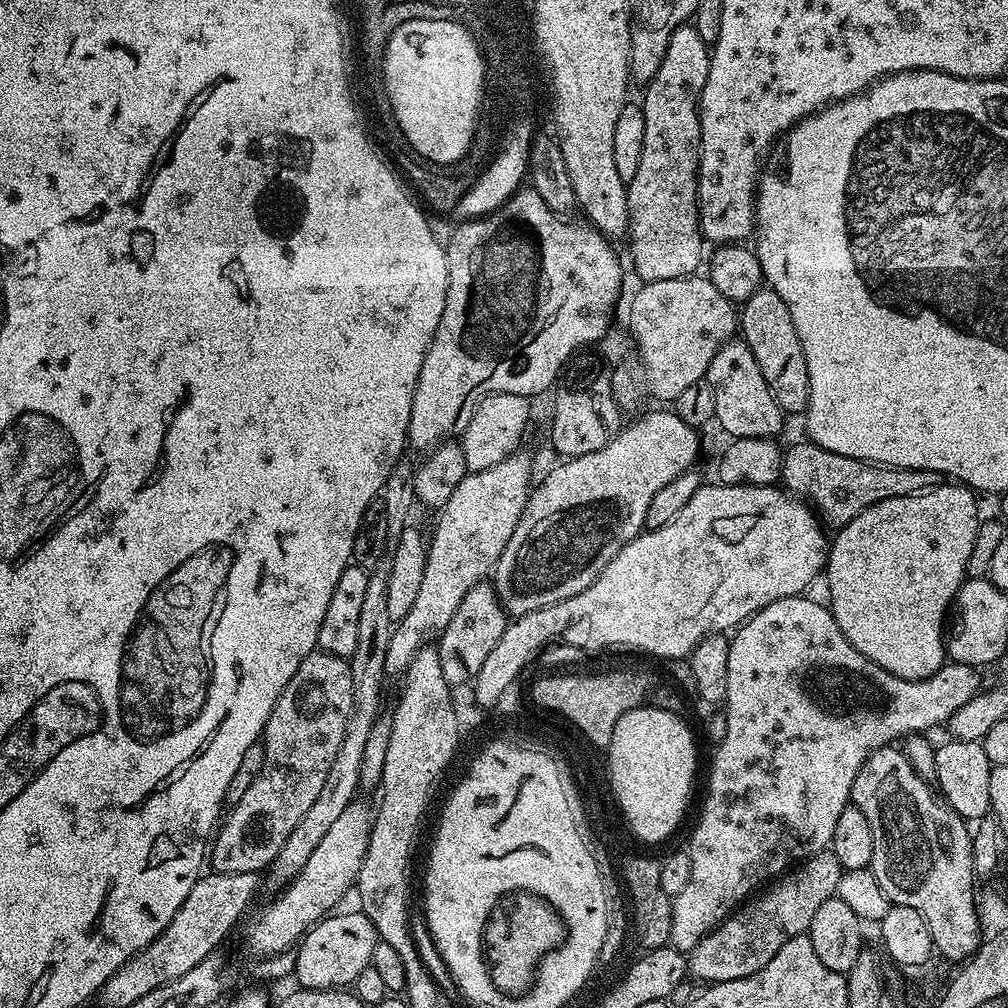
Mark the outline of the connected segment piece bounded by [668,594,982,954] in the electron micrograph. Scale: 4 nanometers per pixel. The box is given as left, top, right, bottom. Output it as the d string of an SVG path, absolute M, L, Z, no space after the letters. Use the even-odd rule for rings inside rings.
M808 594L784 597L770 602L759 612L749 616L743 624L735 629L729 643L729 662L726 667L726 686L723 707L726 709L726 738L715 745L716 757L712 760L712 769L708 772L708 797L704 800L704 809L700 812L700 825L692 832L686 844L690 854L690 882L682 890L682 894L672 897L672 921L670 922L670 938L668 944L677 952L685 954L694 950L698 942L711 934L722 921L728 919L737 908L741 907L759 889L769 882L785 875L793 866L809 860L819 852L825 851L834 838L834 825L842 810L852 799L854 778L858 778L858 770L866 762L871 752L879 748L887 748L897 743L896 736L907 738L917 734L928 734L931 728L947 725L956 710L961 709L972 698L980 694L981 673L968 664L945 662L930 678L925 680L907 680L890 674L882 666L878 666L870 658L866 658L842 634L838 622L832 617L831 607L811 600Z

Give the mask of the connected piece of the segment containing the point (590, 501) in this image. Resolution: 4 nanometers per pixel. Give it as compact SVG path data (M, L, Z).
M671 410L648 412L645 416L638 417L633 424L625 423L620 431L616 433L615 438L602 449L594 450L591 454L569 457L561 461L562 464L554 467L541 483L539 481L533 487L528 502L522 510L522 518L518 522L514 534L510 534L510 542L506 542L506 550L502 550L499 560L496 561L494 589L497 599L507 615L512 618L524 616L527 612L557 604L566 598L574 598L574 594L582 594L582 590L586 590L586 586L594 583L600 576L601 570L616 557L618 550L622 550L622 546L629 544L634 537L640 535L645 529L646 511L649 510L650 501L658 494L658 490L662 490L667 483L672 482L679 474L691 471L695 467L694 462L700 456L700 435L701 433L697 429L691 428L686 422L682 422L682 418L678 418L675 412Z

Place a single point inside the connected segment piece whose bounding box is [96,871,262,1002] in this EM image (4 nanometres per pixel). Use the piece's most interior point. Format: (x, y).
(217, 901)

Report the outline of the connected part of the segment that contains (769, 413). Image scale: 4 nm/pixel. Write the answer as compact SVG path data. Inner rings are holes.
M733 338L721 346L718 354L714 354L714 362L710 362L706 379L710 386L714 386L715 423L721 424L729 432L729 437L737 440L770 440L779 437L786 414L774 402L774 394L770 394L770 386L766 386L766 378L762 378L762 370L758 370L758 362L754 362L754 354L750 354L750 346L746 346L743 339Z

